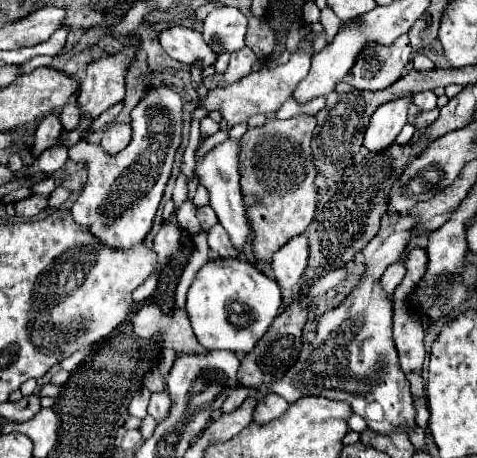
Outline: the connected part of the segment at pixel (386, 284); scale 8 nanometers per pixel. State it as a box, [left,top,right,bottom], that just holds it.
[382,262,406,294]

